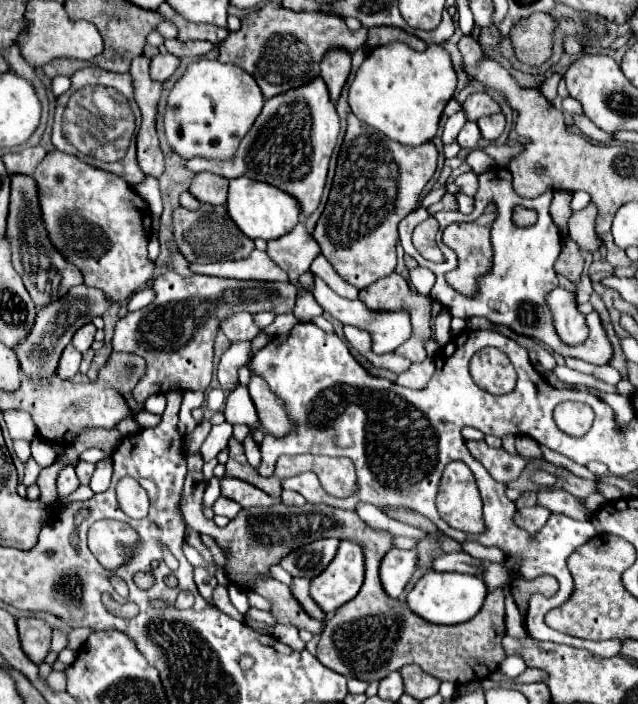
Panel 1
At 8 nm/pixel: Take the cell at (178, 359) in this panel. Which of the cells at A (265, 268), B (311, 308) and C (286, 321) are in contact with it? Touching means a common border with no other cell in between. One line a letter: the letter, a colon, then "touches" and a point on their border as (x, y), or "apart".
A: touches (240, 279)
B: touches (295, 301)
C: touches (284, 313)

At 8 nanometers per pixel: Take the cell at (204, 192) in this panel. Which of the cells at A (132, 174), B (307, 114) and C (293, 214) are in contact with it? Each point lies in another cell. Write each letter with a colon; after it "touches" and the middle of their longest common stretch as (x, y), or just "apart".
A: apart
B: touches (214, 173)
C: touches (227, 192)

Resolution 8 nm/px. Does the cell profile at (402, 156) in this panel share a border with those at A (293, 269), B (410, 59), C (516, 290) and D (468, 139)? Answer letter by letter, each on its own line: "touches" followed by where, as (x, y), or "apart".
A: touches (316, 242)
B: touches (387, 135)
C: touches (401, 221)
D: apart

